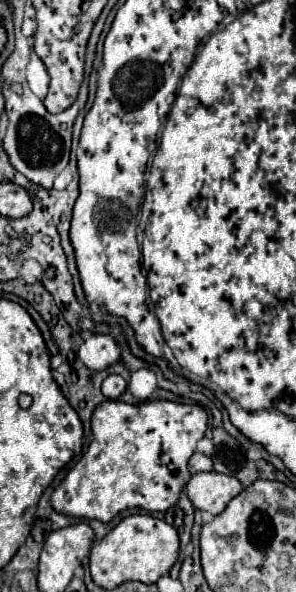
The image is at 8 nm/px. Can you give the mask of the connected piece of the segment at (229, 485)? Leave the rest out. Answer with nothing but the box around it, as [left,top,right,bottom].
[186,472,242,514]

